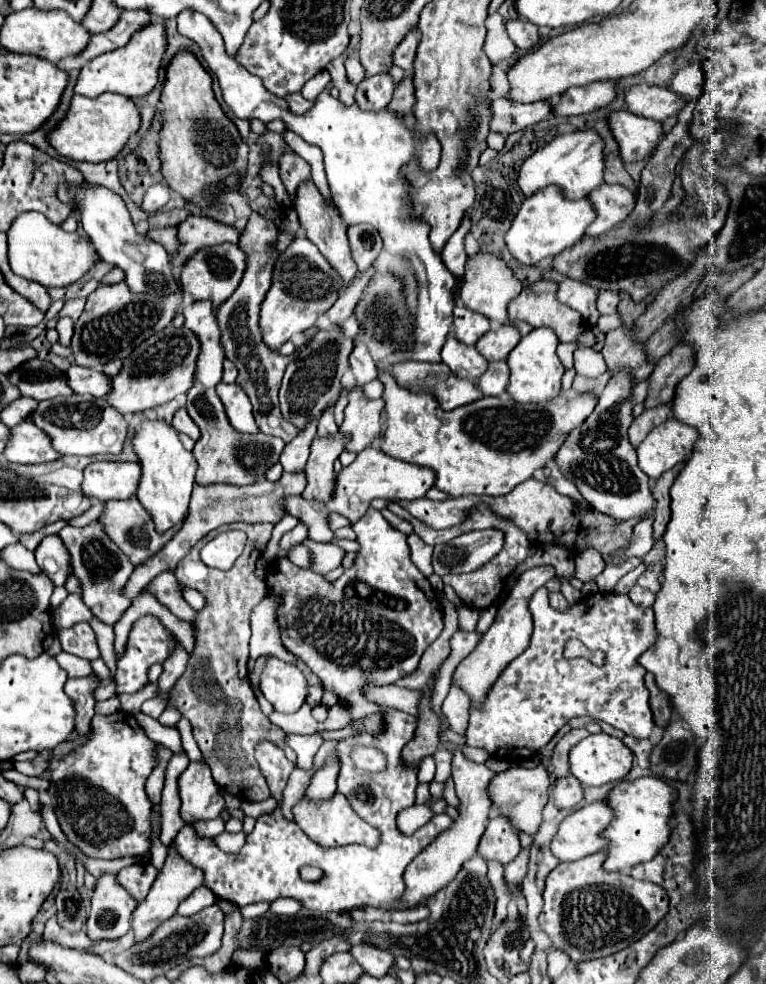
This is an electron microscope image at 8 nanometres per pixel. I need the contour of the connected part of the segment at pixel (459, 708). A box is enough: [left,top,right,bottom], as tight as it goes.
[442,685,470,733]

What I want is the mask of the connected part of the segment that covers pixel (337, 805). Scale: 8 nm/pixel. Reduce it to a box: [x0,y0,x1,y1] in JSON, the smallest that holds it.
[294,795,380,849]

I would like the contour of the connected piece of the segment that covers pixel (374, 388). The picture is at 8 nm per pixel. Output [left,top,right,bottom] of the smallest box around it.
[363,378,383,399]

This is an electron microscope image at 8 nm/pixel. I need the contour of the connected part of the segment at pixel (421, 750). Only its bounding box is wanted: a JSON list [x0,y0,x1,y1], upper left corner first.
[404,687,442,763]

